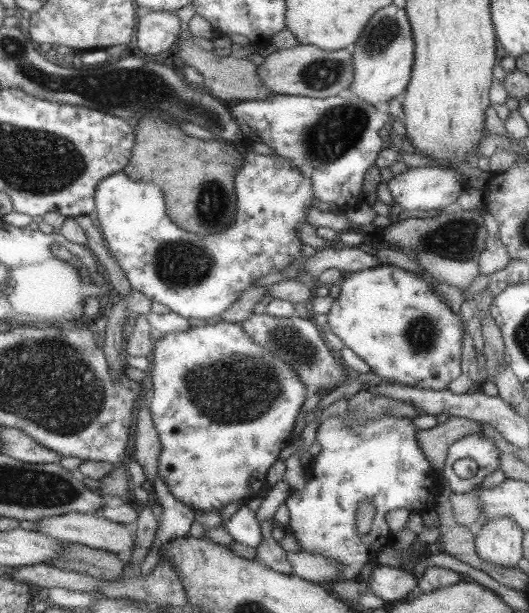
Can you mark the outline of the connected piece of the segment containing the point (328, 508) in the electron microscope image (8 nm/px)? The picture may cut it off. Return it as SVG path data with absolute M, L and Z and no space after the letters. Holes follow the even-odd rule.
M348 411L344 419L338 414L330 416L317 431L315 439L321 445L321 451L313 457L313 461L306 468L306 486L300 490L292 489L285 504L290 513L287 532L298 539L300 550L322 554L330 560L340 564L340 577L326 579L321 585L332 587L334 582L351 580L360 576L362 567L368 563L370 552L382 552L390 548L394 532L390 529L385 513L392 509L406 509L410 513L419 513L422 509L433 508L435 499L443 492L441 486L441 472L434 470L428 458L422 452L416 434L419 430L413 425L413 418L384 416L373 419L364 418L360 414ZM360 502L372 502L376 507L376 517L368 533L356 531L356 510Z

